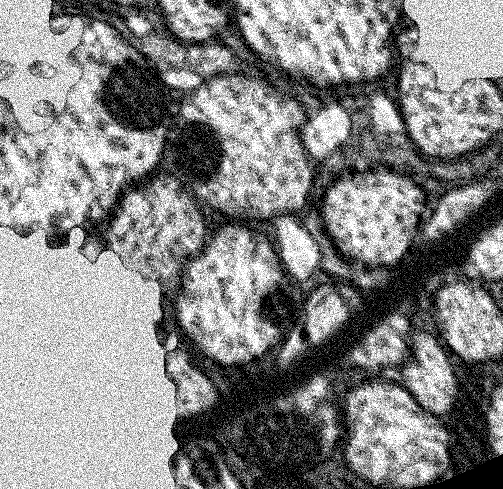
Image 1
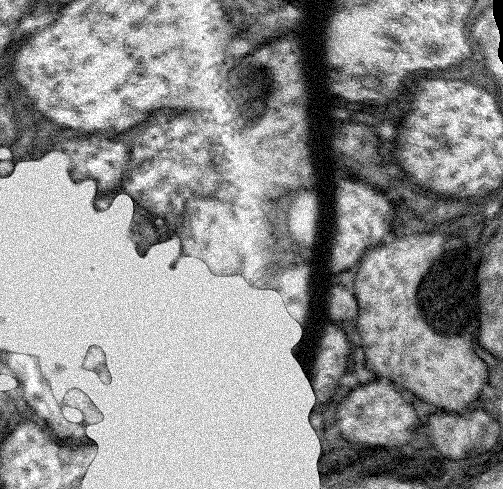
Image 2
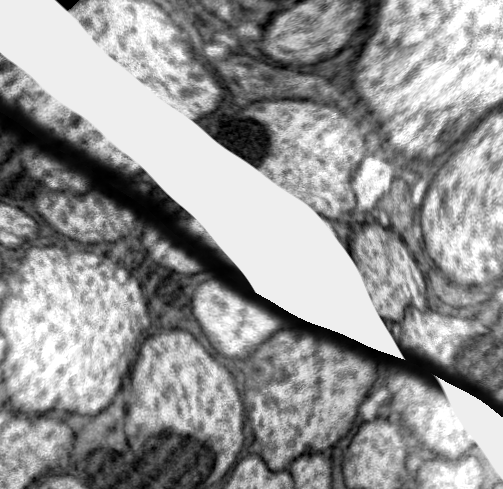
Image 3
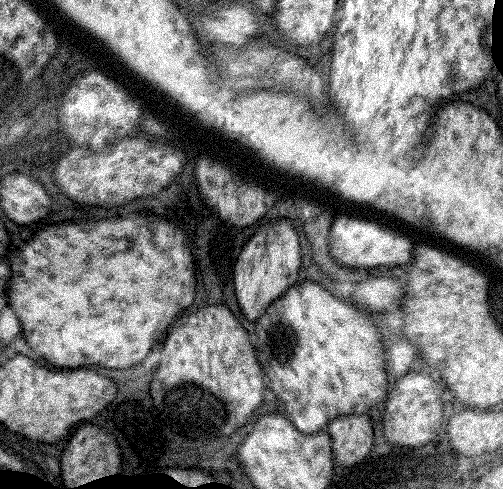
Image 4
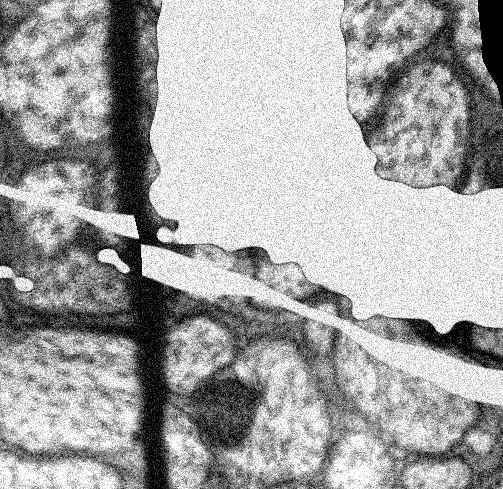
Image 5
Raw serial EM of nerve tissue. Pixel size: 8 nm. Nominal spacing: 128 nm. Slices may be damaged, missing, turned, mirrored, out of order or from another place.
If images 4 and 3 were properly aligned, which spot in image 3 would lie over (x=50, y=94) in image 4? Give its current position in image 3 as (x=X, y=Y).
(x=10, y=154)

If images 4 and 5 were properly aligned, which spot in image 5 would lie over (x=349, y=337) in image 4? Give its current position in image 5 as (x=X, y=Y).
(x=295, y=394)

